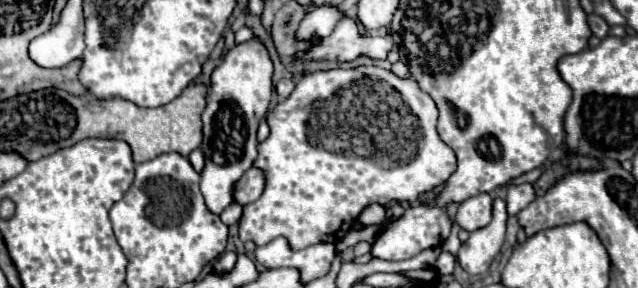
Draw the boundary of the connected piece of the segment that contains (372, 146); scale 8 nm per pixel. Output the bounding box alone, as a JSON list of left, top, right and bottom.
[240,67,456,249]

